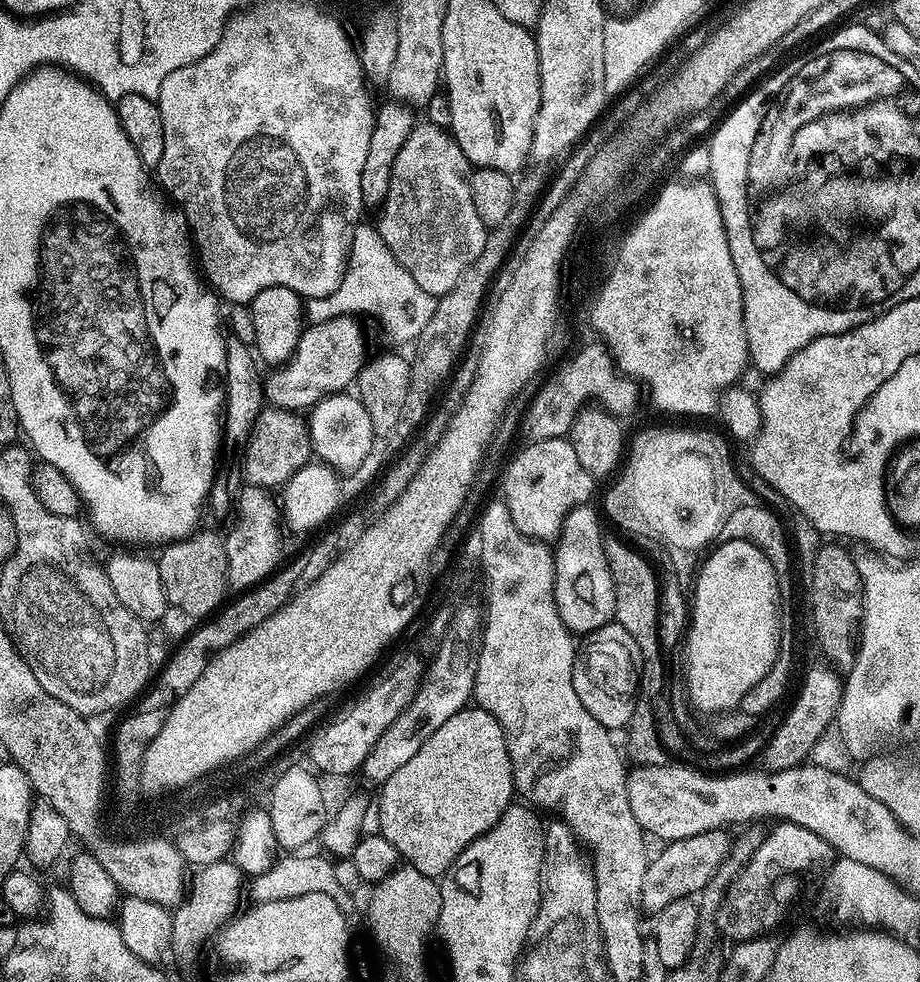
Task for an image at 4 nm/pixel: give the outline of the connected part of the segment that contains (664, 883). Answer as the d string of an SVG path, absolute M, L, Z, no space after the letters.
M716 828L713 832L694 834L690 838L665 843L661 847L664 849L649 859L646 874L642 874L639 907L645 908L649 914L655 914L670 906L670 902L686 900L699 894L718 870L719 863L727 856L730 836L726 833L724 828Z

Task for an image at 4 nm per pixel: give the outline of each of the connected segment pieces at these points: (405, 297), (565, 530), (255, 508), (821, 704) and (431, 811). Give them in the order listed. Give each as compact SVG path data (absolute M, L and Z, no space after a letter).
M357 223L351 231L352 245L348 251L348 266L338 290L334 290L334 294L326 298L308 300L307 319L312 322L326 322L335 316L373 316L380 320L381 326L394 339L415 341L422 334L422 326L430 322L436 309L437 297L426 294L426 290L422 290L422 286L418 286L418 282L414 282L414 278L410 278L407 270L397 262L394 254L390 254L386 242L382 242L379 227L372 225L371 228L364 223Z
M581 506L564 519L564 525L554 548L556 577L552 594L556 599L556 610L565 627L573 634L588 632L595 634L616 615L614 578L604 549L605 533L600 532L602 516L592 506Z
M245 483L234 501L234 521L232 529L224 536L224 549L228 563L228 586L232 590L247 590L264 583L281 567L280 560L280 520L282 524L282 508L271 491L262 486Z
M825 667L812 668L805 674L804 685L801 686L792 709L785 714L784 721L781 719L777 723L776 733L768 739L768 745L763 750L763 771L781 772L801 767L811 757L808 755L815 750L816 743L824 736L824 731L833 727L836 712L840 708L840 699L844 697L844 685L841 677L831 667Z
M469 706L454 718L449 718L439 730L434 730L426 743L409 758L386 783L379 785L380 828L379 835L386 837L390 846L398 850L401 861L407 867L433 878L440 878L451 869L452 864L486 830L490 830L513 803L512 767L504 731L486 710Z

